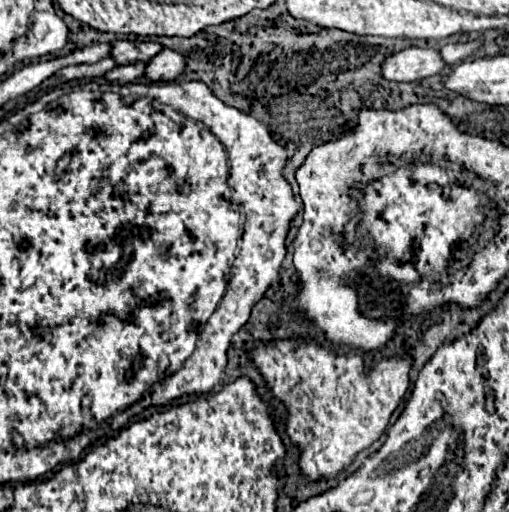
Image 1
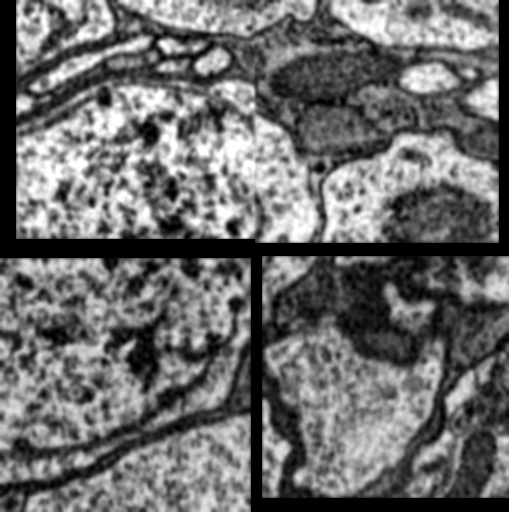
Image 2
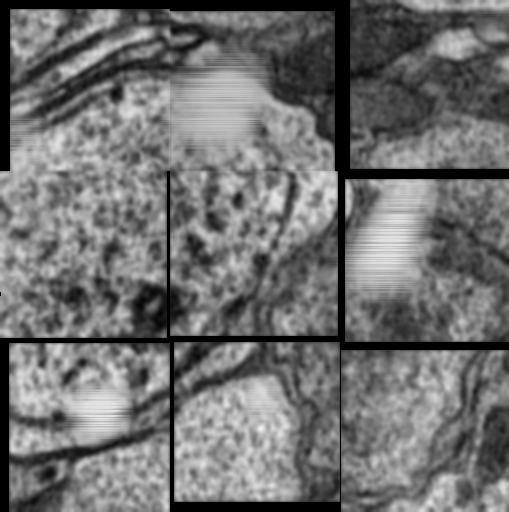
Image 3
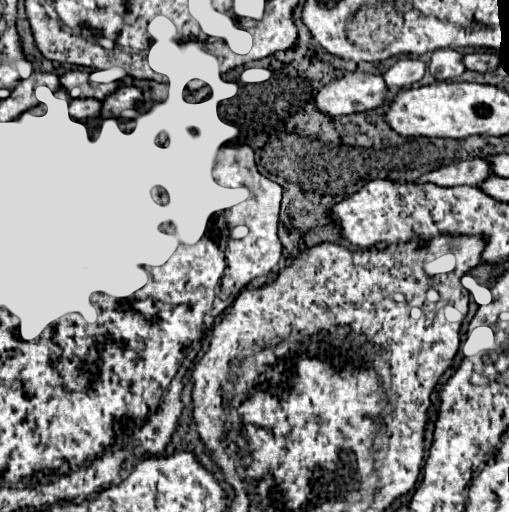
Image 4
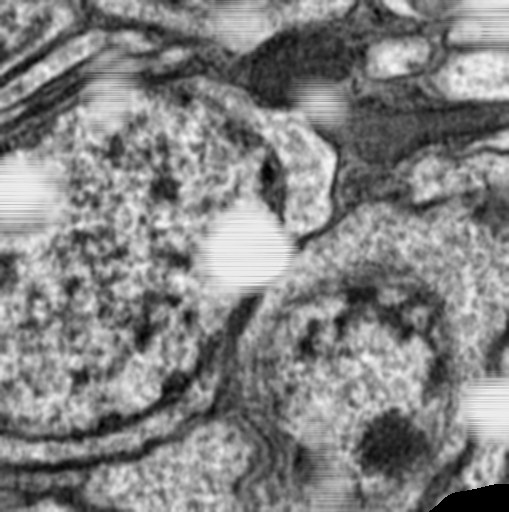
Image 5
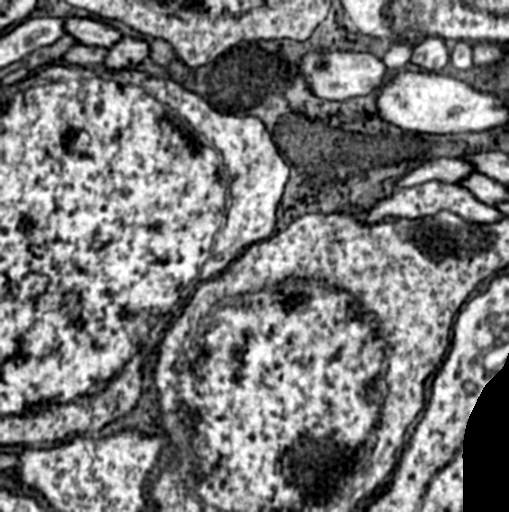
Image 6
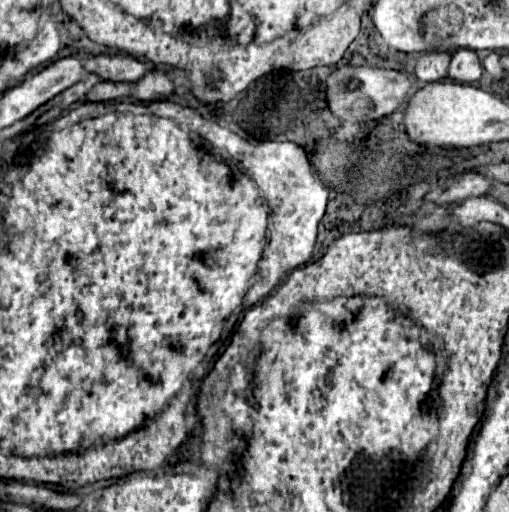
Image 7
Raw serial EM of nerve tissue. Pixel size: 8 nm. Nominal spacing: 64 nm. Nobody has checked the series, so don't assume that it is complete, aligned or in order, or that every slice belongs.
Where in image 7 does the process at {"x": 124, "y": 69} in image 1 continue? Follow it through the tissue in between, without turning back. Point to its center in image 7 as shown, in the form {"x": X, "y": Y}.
{"x": 104, "y": 91}

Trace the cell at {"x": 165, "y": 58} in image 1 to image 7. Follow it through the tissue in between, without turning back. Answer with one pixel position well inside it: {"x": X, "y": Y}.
{"x": 153, "y": 86}

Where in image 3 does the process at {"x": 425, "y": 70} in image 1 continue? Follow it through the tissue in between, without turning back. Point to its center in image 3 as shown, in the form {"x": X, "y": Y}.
{"x": 458, "y": 43}

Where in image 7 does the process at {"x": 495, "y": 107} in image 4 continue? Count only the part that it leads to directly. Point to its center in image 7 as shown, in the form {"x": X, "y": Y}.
{"x": 441, "y": 114}

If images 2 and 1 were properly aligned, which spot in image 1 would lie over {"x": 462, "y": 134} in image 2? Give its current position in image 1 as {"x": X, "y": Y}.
{"x": 439, "y": 118}

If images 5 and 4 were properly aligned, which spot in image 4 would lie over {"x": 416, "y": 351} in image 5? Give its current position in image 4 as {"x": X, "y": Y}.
{"x": 365, "y": 389}

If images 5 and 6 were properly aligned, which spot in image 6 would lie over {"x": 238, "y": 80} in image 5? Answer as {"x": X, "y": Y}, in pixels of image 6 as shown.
{"x": 199, "y": 81}

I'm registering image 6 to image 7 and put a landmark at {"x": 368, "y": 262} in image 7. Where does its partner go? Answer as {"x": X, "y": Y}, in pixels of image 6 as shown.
{"x": 323, "y": 243}

